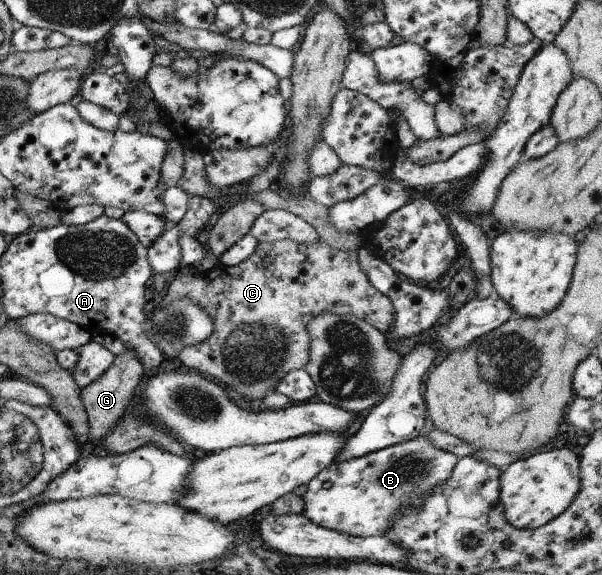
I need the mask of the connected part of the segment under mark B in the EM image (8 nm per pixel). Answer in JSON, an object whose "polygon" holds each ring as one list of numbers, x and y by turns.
{"polygon":[[420,435,413,440,394,444,367,456,335,462,309,482,303,496,303,516,313,524,347,536,386,536,402,510,424,504,432,488,444,484,459,462,458,456,440,448]]}

